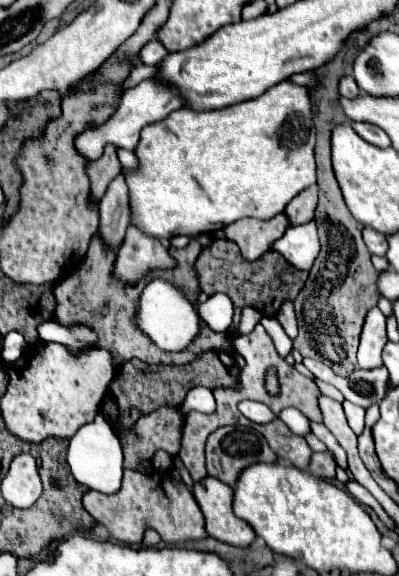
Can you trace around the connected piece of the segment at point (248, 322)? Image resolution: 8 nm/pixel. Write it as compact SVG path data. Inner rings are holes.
M243 308L243 314L241 314L241 322L239 322L239 330L227 334L229 338L235 338L235 336L241 336L241 334L247 334L255 328L255 324L261 320L261 314L255 310L255 308Z

